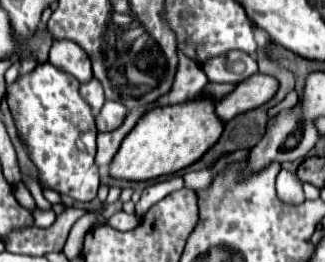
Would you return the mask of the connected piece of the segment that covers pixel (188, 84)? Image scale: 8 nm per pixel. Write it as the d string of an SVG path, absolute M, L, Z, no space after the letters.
M179 52L179 68L175 76L175 84L167 96L161 96L159 100L169 100L169 104L181 104L193 98L201 88L207 84L207 76L199 64L193 64L185 60Z

